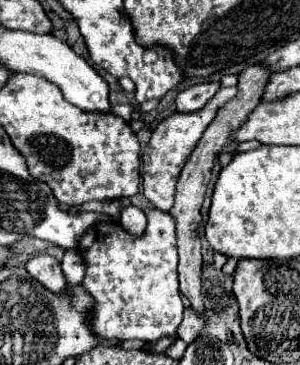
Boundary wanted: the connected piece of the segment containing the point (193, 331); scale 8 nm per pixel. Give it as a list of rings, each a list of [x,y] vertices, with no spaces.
[[[187,307],[187,309],[185,309],[183,323],[179,325],[177,335],[179,335],[185,343],[191,343],[191,341],[195,341],[195,339],[199,337],[199,333],[201,333],[203,325],[205,325],[205,323],[203,323],[201,319],[197,319],[197,315],[193,315],[193,309],[191,309],[191,307]]]

